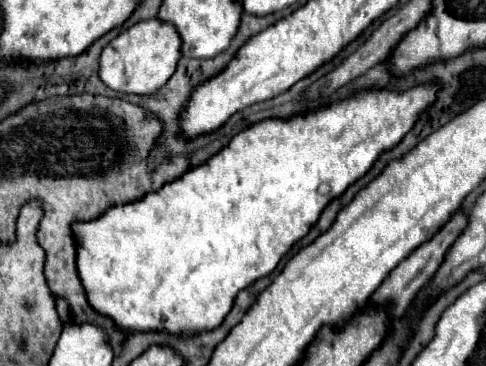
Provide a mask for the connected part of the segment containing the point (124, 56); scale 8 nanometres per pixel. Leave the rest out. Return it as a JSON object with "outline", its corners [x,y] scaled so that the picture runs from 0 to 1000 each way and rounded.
{"outline":[[[325,49],[292,55],[218,120],[206,153],[206,213],[247,257],[313,257],[358,202],[374,153],[370,120],[370,93],[354,66],[329,60]]]}

